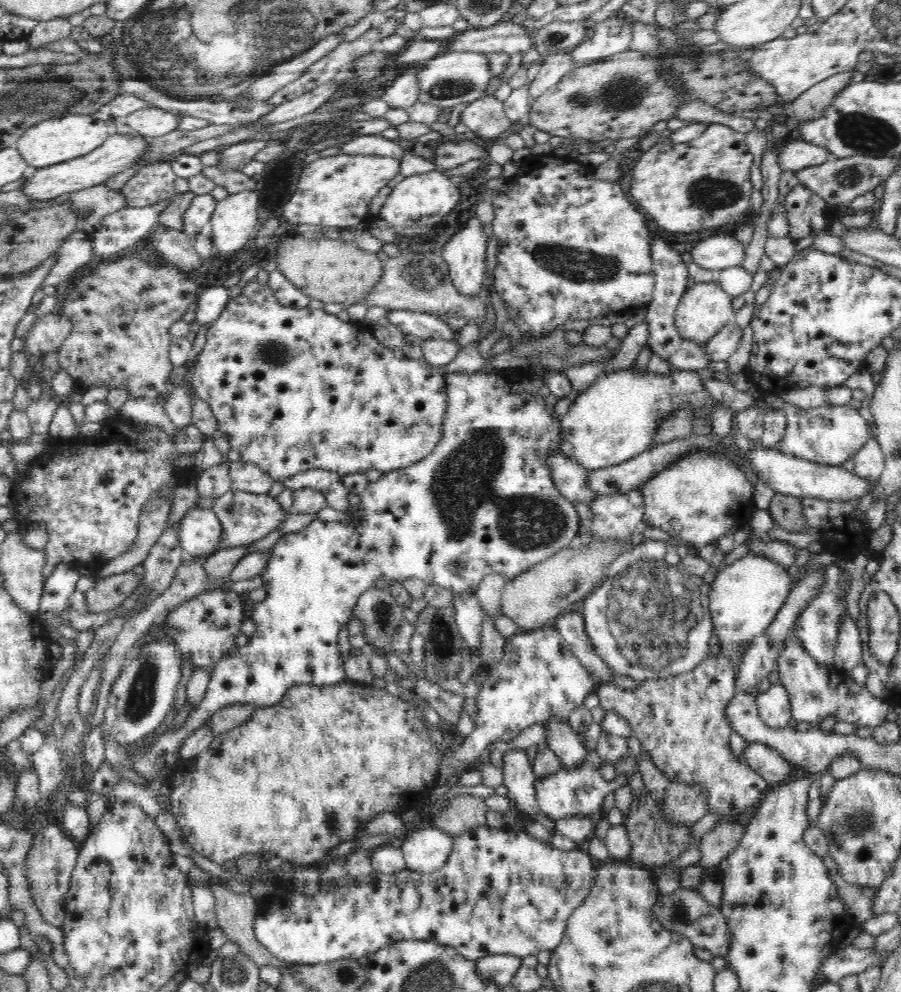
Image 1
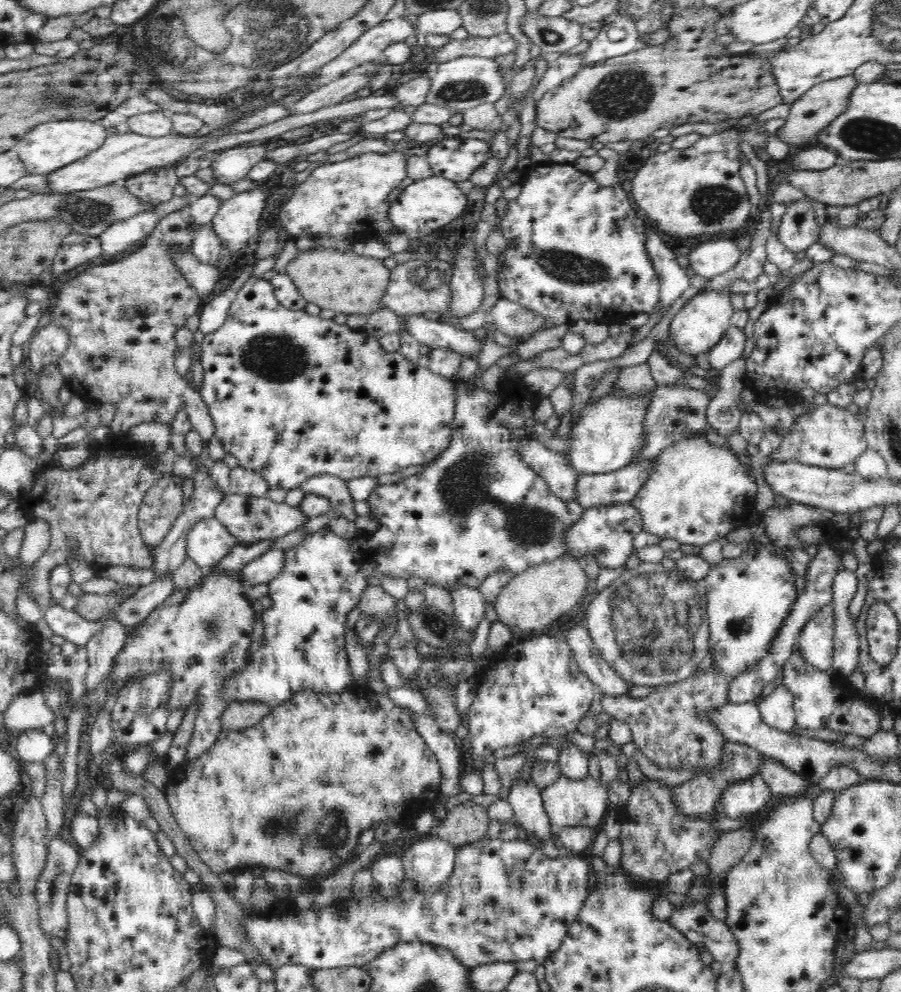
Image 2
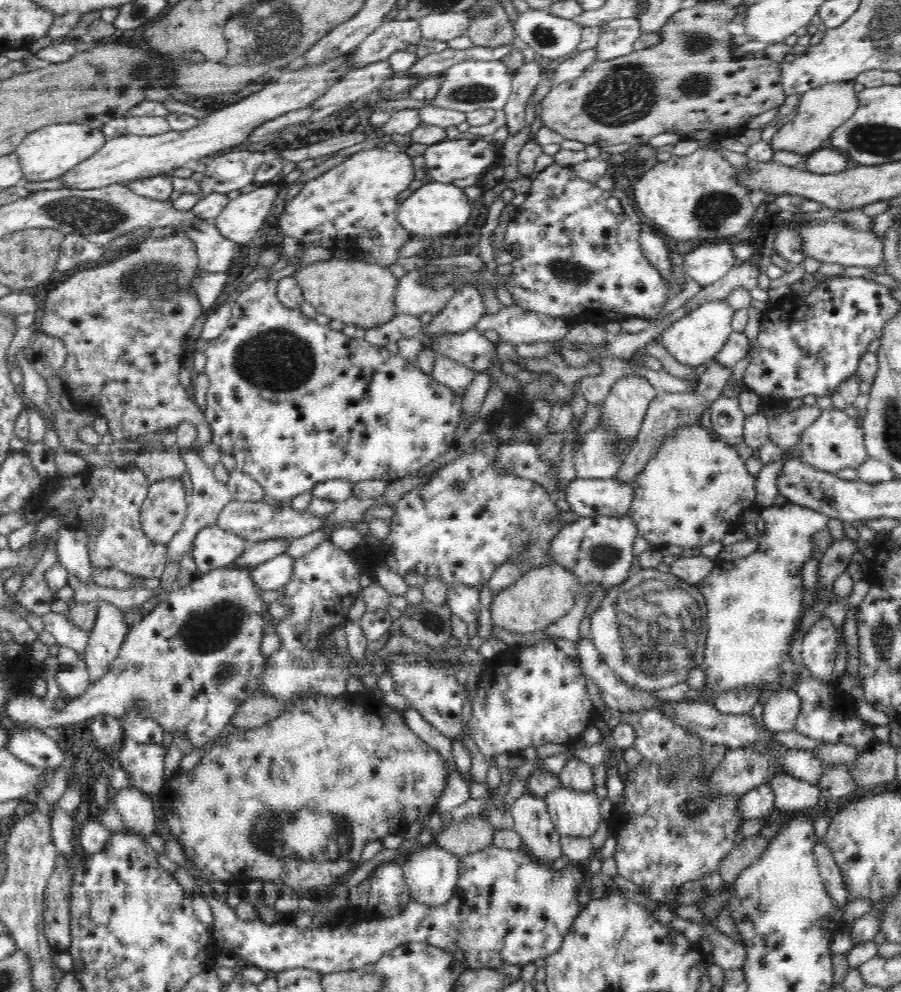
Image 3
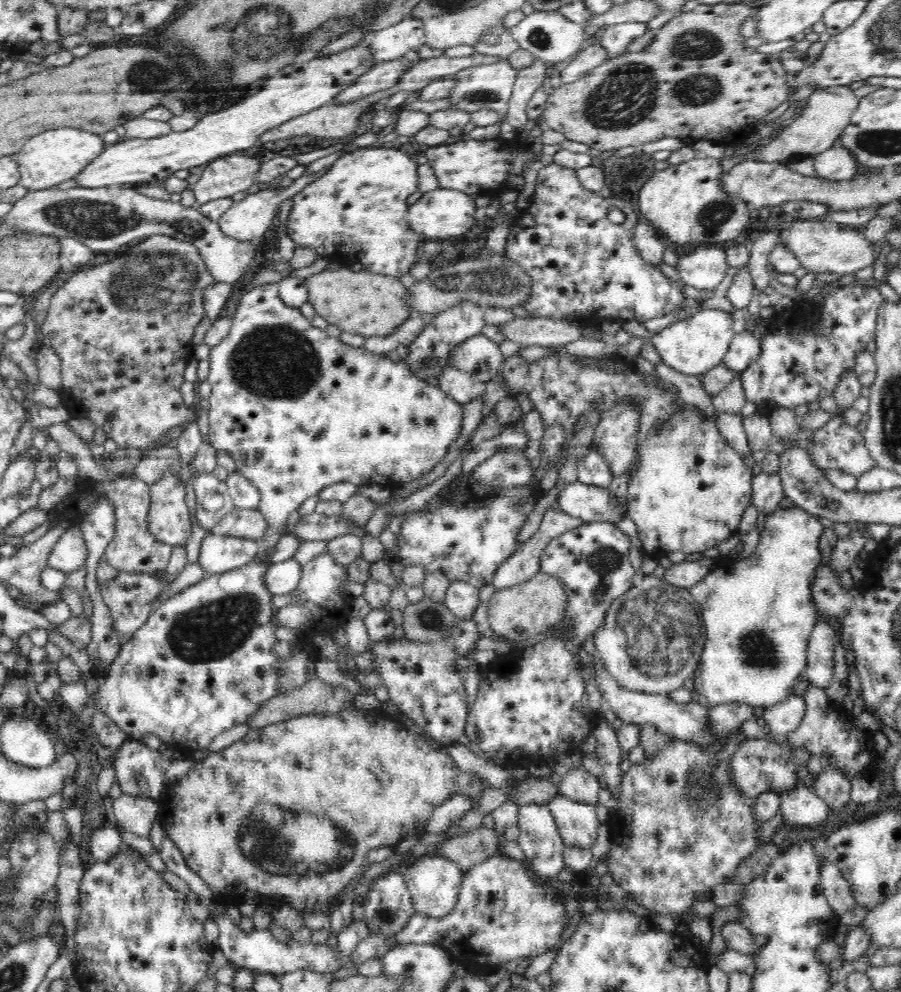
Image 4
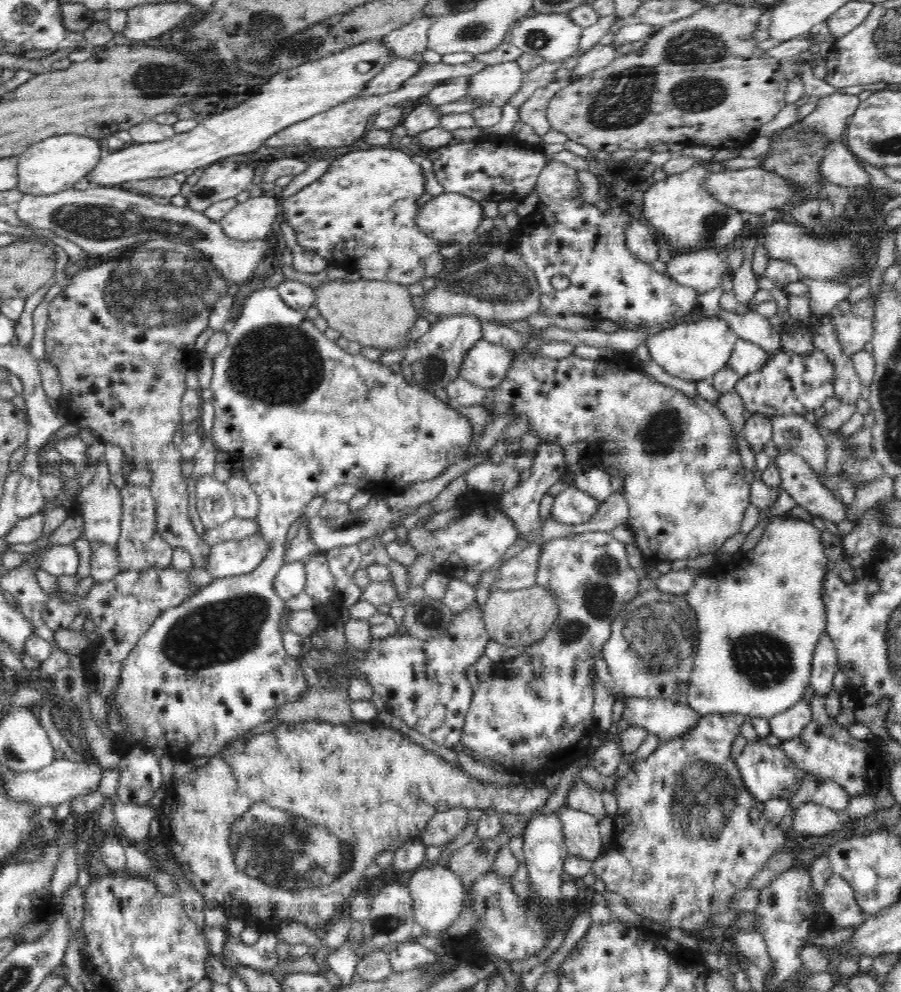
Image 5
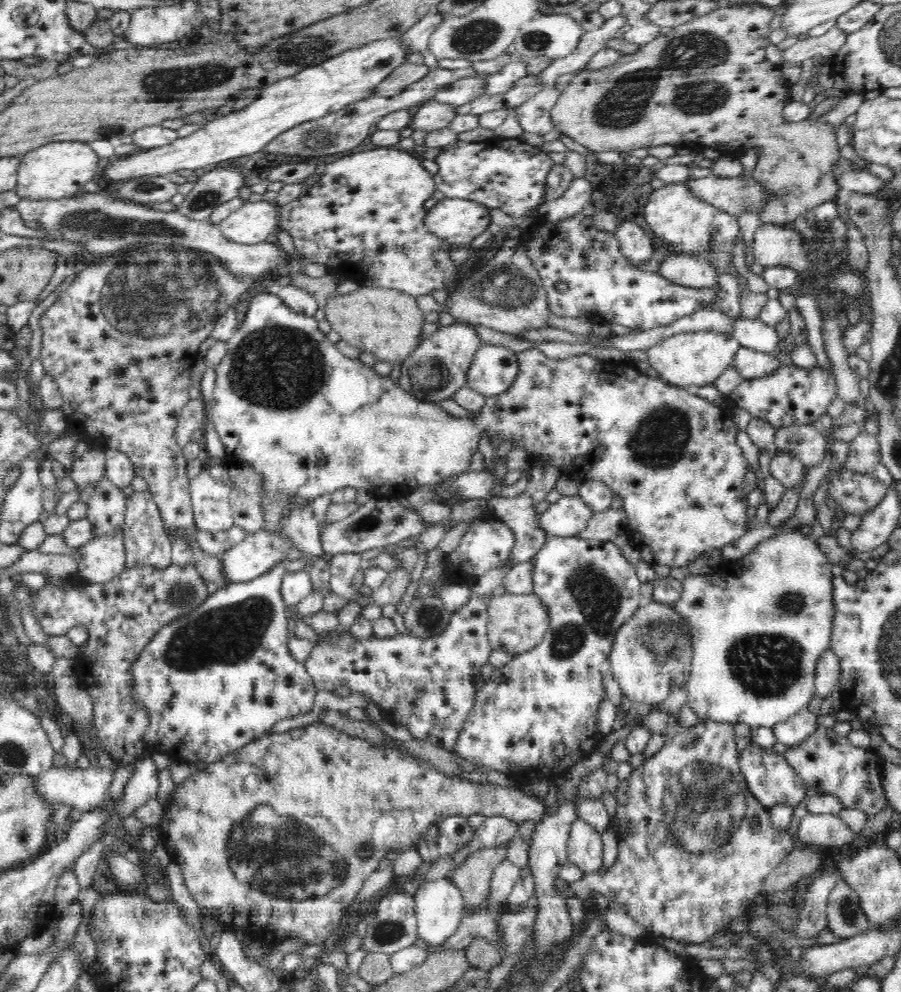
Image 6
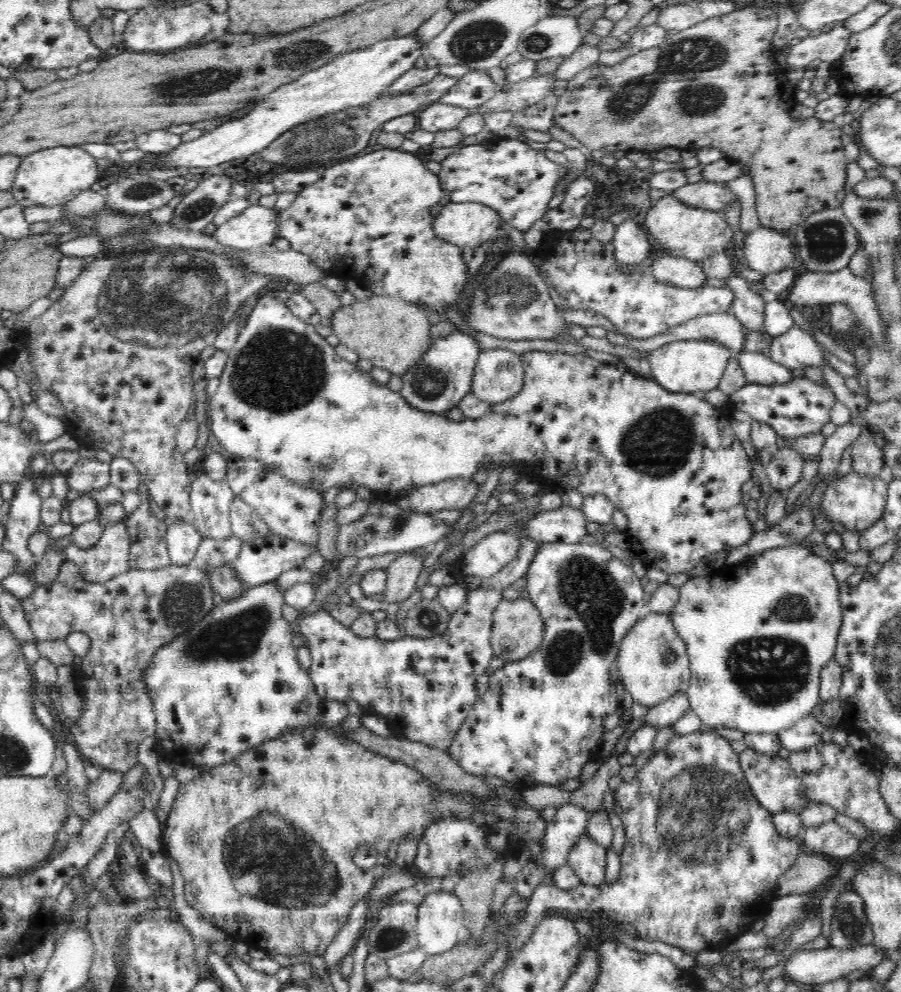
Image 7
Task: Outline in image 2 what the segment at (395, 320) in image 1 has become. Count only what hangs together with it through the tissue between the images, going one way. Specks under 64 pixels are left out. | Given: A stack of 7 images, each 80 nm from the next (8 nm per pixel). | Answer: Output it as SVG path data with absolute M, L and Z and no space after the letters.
M422 314L401 315L403 325L416 340L432 347L458 351L460 356L475 354L482 350L480 340L470 330L456 328L444 319L429 320Z

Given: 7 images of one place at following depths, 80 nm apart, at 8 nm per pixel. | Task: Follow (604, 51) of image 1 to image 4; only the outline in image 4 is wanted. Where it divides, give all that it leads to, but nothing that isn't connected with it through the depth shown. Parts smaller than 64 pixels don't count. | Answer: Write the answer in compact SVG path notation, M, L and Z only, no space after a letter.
M624 22L604 28L599 46L606 49L606 59L619 58L636 38L646 34L648 27L642 22Z

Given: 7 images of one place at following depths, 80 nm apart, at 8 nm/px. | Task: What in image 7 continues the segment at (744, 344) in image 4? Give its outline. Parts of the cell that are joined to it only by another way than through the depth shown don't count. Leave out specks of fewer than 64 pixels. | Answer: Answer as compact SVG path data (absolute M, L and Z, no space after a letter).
M742 351L737 359L748 383L770 386L776 383L782 384L794 378L794 374L788 367L782 363L776 363L764 353Z

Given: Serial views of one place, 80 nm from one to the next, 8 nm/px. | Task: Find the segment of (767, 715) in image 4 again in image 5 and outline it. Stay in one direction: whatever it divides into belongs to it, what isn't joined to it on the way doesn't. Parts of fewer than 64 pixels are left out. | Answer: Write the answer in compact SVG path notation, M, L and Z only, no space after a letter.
M804 699L799 700L791 709L784 713L771 716L769 722L772 740L779 739L782 742L789 738L798 737L812 718L810 705Z

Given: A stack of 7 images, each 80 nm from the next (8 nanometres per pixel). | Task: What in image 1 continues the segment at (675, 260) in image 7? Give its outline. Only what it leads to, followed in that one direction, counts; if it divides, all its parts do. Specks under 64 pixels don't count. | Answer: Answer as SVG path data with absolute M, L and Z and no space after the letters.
M719 234L697 241L691 250L692 261L717 274L729 266L740 266L744 262L746 245L735 235Z

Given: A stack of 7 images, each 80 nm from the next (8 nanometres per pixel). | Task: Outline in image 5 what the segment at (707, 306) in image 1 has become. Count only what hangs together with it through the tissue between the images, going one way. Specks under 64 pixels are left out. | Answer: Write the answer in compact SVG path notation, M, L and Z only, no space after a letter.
M704 318L696 324L676 324L675 327L654 333L646 339L652 361L664 367L674 377L685 381L710 379L727 366L738 335L732 327L718 318Z

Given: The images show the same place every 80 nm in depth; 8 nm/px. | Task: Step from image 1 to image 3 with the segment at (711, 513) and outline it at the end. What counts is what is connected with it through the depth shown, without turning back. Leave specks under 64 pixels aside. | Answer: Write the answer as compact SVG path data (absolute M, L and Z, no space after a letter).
M700 423L688 424L688 426L678 428L672 434L666 434L662 446L652 454L652 458L648 460L648 464L646 464L640 474L634 478L632 485L634 485L636 501L635 508L629 512L629 516L633 518L637 525L639 536L646 539L653 546L652 549L657 550L670 545L676 545L684 549L701 549L711 543L719 542L726 534L741 526L745 512L753 507L757 500L755 477L746 469L745 461L740 457L740 454L733 446L723 443L716 433L706 431Z

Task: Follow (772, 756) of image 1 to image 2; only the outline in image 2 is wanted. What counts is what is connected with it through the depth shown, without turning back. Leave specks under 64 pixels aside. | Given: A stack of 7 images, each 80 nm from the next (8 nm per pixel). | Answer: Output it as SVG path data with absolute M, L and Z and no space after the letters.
M763 755L759 764L762 781L772 789L773 794L782 794L781 798L793 797L798 793L807 793L812 784L795 774L792 769L784 767L776 759Z

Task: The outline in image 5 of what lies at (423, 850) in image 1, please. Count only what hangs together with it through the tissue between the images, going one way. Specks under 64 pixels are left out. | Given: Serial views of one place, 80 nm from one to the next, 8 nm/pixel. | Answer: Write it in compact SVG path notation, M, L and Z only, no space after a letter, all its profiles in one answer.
M423 863L408 878L408 888L413 898L413 913L415 922L431 936L442 934L457 920L460 911L464 908L465 888L462 879L450 867Z

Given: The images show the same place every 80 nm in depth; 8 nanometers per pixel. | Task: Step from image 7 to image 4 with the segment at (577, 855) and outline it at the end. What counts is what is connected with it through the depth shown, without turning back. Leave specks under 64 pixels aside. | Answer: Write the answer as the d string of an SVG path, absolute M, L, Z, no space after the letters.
M558 793L546 805L566 845L592 847L600 825L596 805L574 801L562 793Z

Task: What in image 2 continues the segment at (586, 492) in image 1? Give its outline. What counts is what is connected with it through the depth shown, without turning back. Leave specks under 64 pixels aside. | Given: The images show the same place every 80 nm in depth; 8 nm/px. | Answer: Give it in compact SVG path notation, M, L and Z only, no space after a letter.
M536 438L522 440L518 444L520 457L544 478L550 490L560 499L569 501L577 498L576 482L581 474L572 467L572 463L563 453L548 449Z

